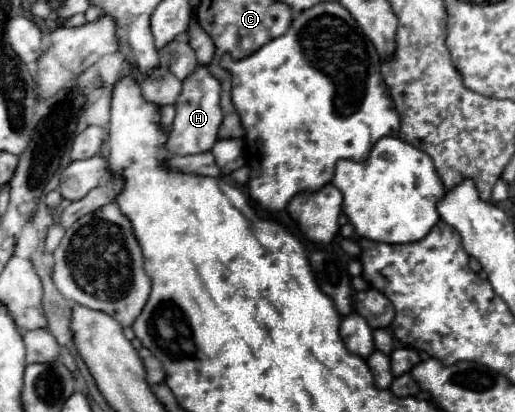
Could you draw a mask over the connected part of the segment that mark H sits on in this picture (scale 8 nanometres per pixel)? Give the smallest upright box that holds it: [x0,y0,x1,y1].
[165,65,223,155]

